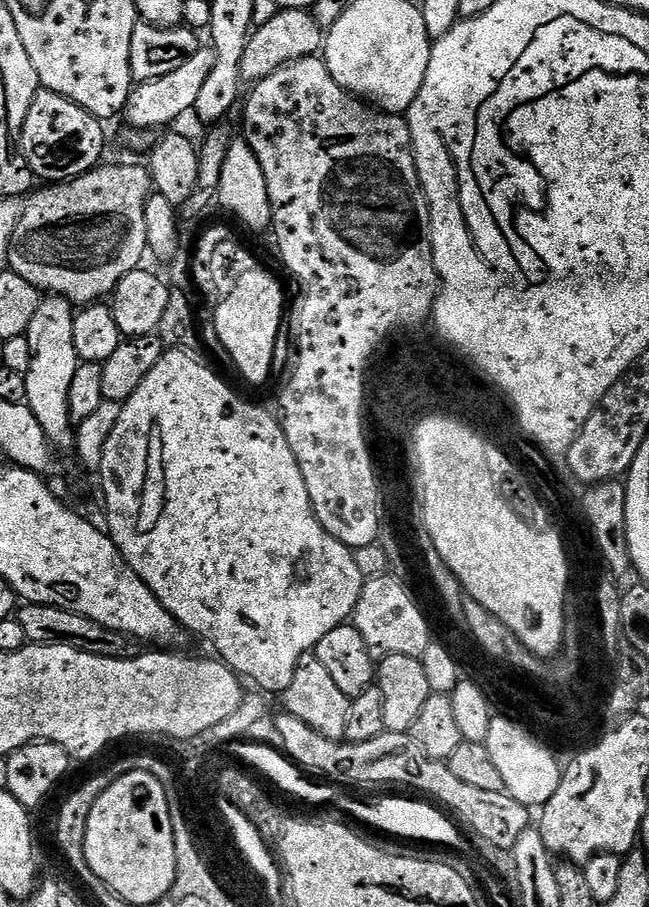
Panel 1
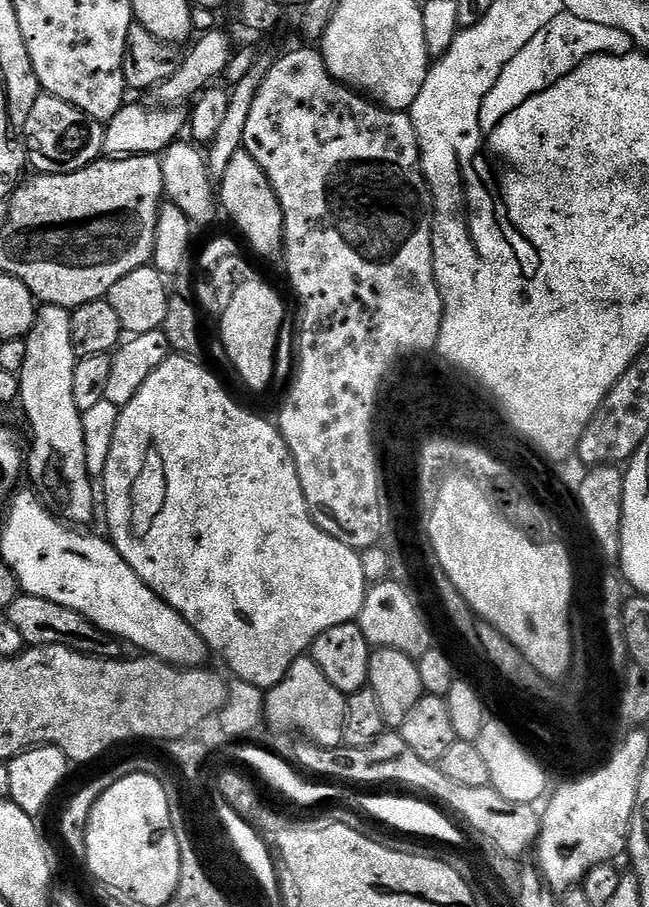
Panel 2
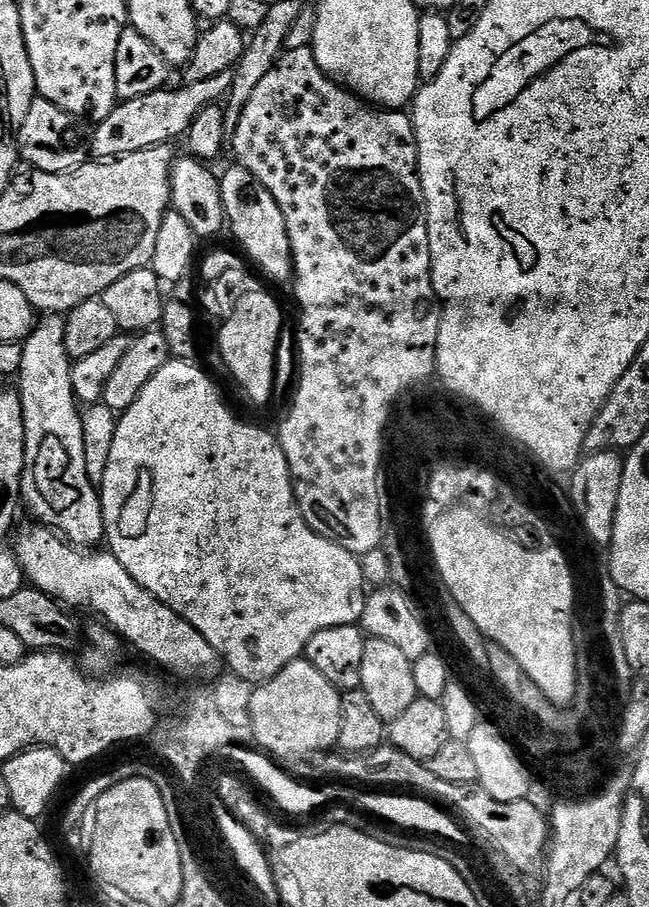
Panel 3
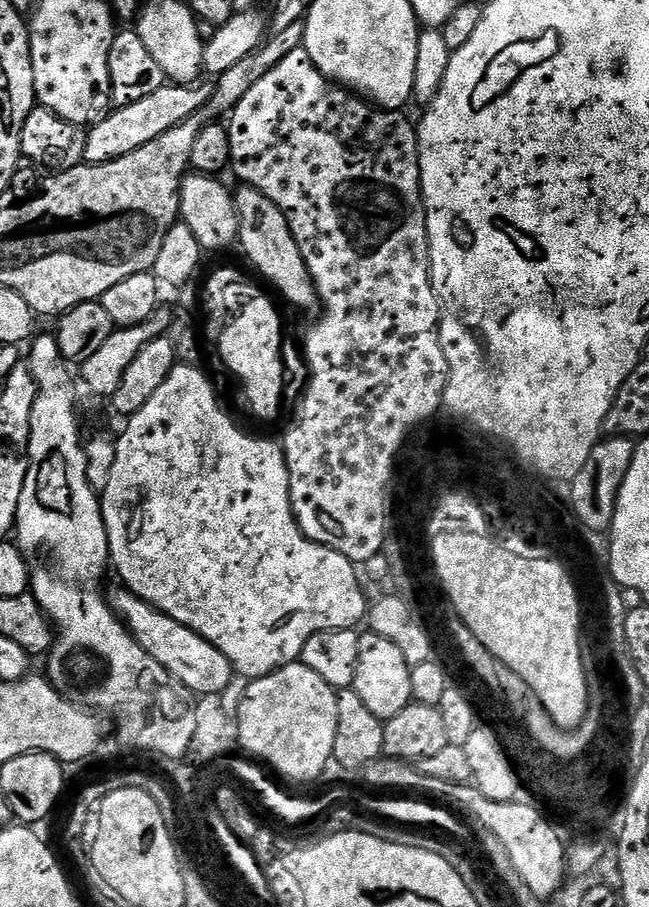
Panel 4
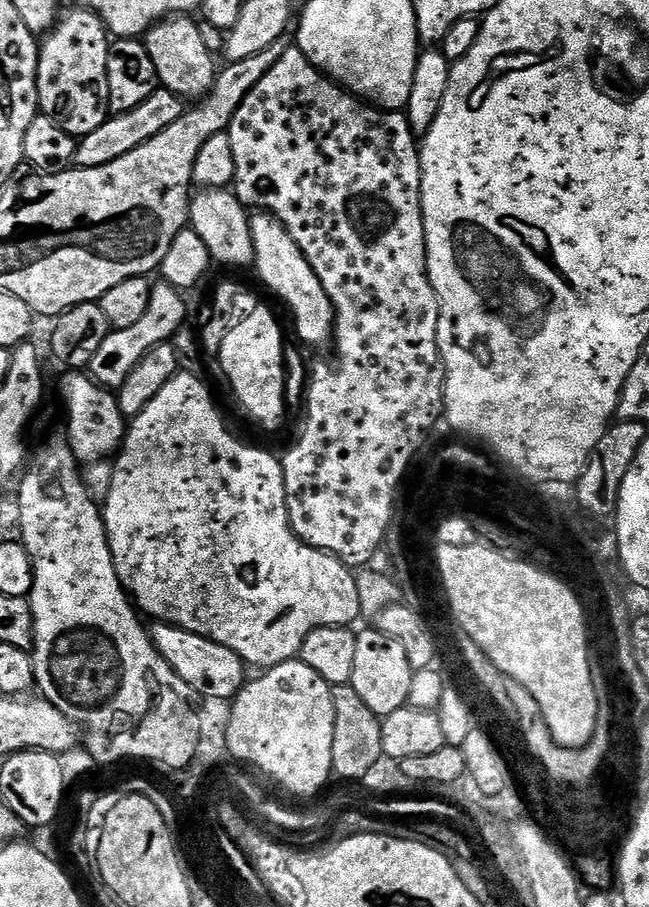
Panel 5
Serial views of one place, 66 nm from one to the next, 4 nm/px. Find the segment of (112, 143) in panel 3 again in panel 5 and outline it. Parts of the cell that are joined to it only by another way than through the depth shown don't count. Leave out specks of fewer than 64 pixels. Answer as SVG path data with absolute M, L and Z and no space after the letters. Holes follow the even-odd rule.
M157 87L152 96L146 98L146 102L134 106L134 110L129 112L113 115L105 124L98 126L98 130L83 137L76 146L75 167L106 166L110 162L122 158L122 154L130 154L130 150L138 150L138 146L150 142L150 138L154 138L154 134L162 134L162 130L166 130L166 126L174 126L174 122L178 122L178 118L184 116L186 111L184 104L185 101L181 97L175 96L169 88Z

